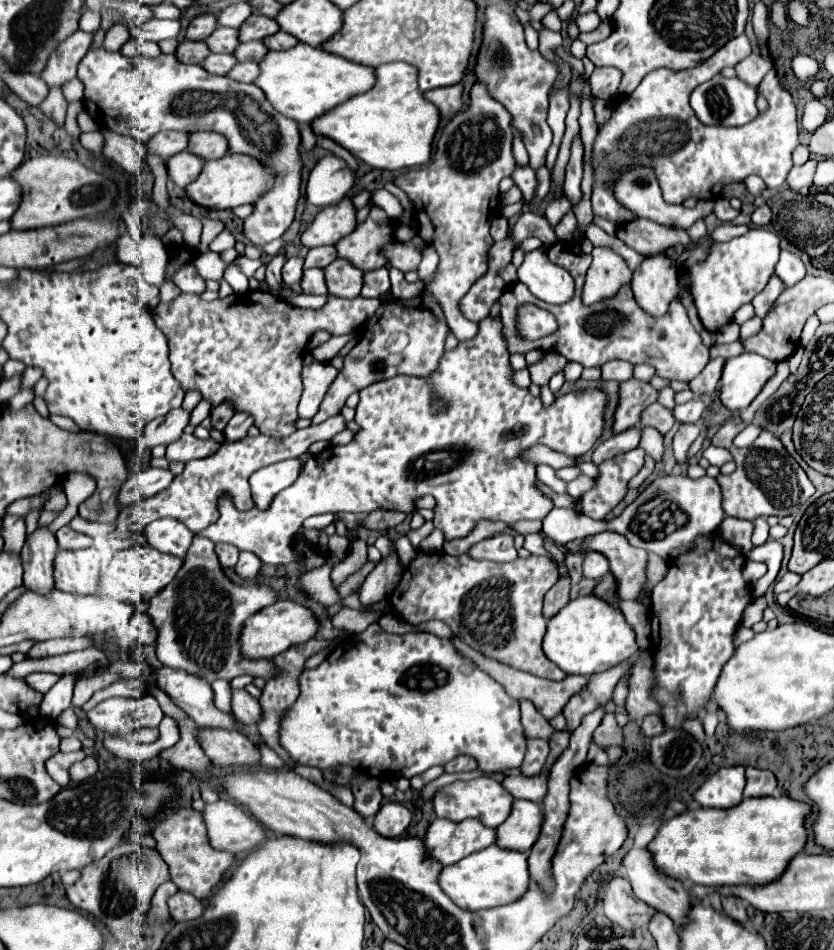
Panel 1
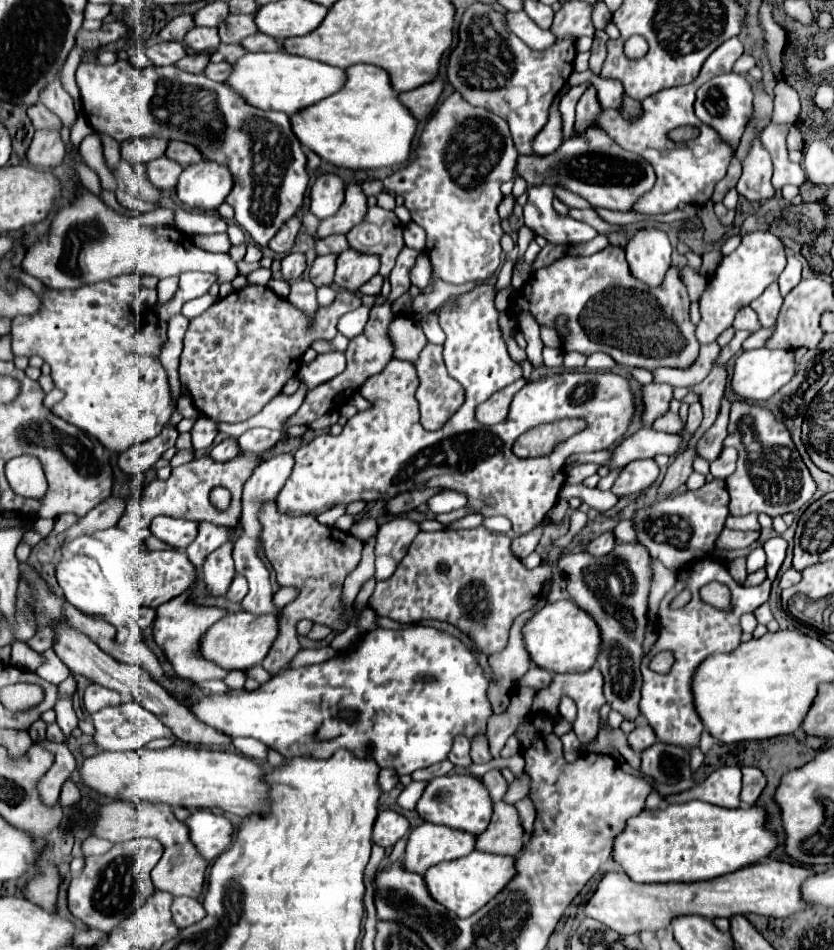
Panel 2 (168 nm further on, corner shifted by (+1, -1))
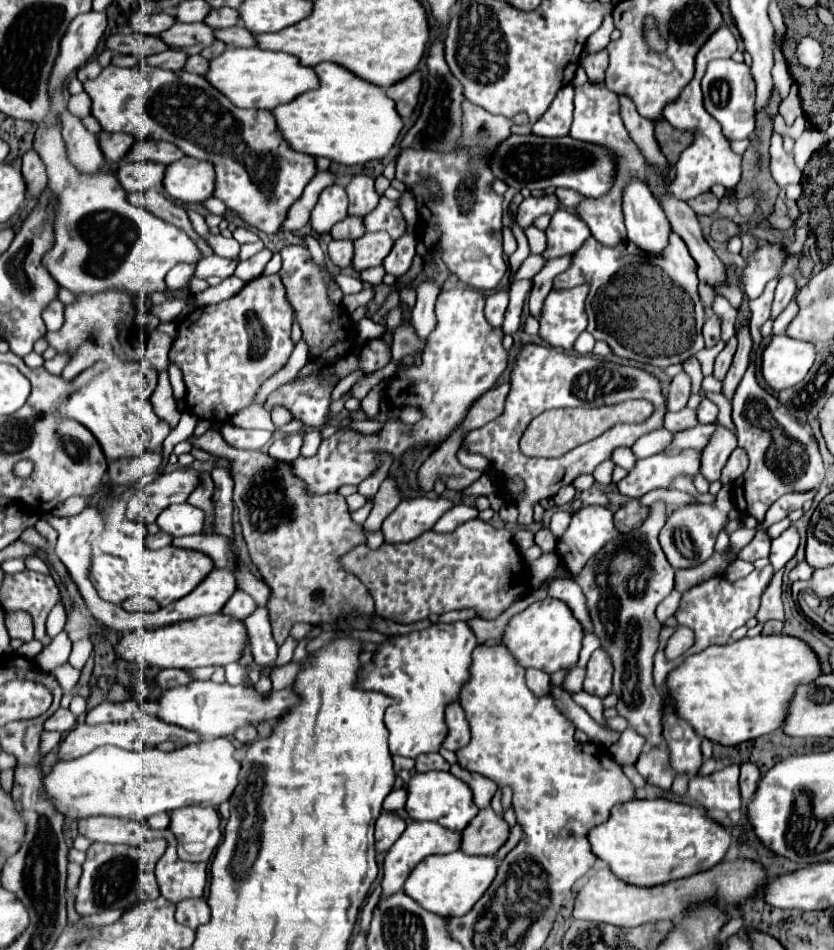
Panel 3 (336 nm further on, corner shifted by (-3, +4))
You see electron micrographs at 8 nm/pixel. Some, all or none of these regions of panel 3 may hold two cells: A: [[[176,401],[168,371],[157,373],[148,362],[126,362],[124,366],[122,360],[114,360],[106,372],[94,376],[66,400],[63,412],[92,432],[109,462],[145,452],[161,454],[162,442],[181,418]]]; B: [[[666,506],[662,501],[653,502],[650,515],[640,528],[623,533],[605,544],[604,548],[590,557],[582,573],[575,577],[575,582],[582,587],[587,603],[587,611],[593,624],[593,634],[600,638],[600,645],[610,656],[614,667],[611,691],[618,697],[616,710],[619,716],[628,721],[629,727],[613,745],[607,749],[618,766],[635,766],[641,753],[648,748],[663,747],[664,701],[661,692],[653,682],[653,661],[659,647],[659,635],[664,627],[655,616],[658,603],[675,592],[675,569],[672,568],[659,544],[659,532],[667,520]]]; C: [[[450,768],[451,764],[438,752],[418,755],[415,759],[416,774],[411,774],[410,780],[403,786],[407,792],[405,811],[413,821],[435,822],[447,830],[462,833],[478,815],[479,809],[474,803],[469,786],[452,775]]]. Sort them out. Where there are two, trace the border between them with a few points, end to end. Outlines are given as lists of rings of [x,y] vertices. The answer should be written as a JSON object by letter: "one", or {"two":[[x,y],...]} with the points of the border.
{"A":{"two":[[158,373],[155,388],[150,397],[151,406],[153,412],[171,428]]},"B":{"two":[[629,727],[634,729],[645,740],[647,746]]},"C":{"two":[[448,771],[431,769],[416,772]]}}

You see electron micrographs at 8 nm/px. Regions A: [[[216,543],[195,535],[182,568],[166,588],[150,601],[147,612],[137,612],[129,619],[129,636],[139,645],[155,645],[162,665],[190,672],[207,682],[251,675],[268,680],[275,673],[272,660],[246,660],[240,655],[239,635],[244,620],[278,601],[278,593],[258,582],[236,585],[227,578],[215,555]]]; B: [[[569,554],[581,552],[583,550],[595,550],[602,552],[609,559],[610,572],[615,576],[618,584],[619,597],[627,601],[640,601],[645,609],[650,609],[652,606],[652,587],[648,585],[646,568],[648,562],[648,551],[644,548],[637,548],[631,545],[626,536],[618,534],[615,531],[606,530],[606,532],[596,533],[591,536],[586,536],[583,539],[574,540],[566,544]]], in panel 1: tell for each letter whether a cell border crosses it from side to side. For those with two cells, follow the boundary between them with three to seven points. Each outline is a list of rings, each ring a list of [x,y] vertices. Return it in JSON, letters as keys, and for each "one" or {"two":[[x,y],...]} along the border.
{"A":{"two":[[147,612],[156,632],[154,644]]},"B":"one"}

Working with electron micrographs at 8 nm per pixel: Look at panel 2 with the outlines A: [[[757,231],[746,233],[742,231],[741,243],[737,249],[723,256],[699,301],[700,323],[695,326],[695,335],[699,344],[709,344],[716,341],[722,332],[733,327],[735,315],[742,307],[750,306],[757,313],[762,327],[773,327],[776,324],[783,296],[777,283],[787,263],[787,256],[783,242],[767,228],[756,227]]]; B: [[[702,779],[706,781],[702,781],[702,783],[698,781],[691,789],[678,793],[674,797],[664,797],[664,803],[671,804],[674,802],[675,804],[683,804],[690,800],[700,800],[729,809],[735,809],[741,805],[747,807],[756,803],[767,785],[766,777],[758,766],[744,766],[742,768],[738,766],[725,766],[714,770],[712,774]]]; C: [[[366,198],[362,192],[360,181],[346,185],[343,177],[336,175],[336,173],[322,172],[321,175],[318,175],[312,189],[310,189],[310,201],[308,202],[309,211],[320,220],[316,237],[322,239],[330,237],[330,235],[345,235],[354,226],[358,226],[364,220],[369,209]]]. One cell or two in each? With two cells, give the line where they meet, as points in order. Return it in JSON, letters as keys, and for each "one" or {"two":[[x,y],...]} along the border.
{"A":{"two":[[776,282],[772,282],[750,305]]},"B":{"two":[[741,768],[742,783],[739,799],[742,804]]},"C":{"two":[[347,185],[344,190],[343,200],[337,211],[320,220]]}}

